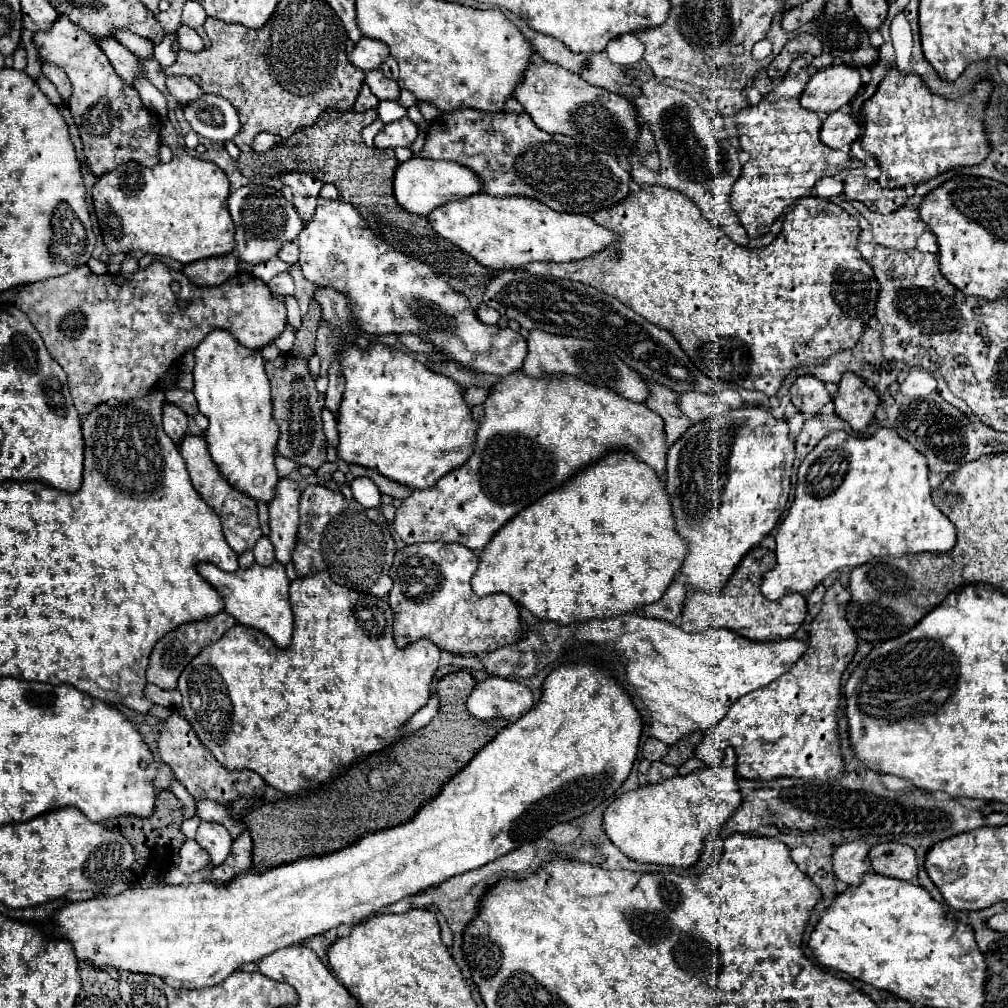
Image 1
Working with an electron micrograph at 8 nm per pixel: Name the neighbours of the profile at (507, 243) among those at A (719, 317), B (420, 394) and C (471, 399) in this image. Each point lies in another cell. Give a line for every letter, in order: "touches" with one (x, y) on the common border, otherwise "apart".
A: touches (588, 255)
B: apart
C: apart

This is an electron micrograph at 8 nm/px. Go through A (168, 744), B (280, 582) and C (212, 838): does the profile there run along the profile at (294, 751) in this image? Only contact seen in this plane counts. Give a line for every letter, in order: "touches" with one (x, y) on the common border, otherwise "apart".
A: touches (213, 754)
B: touches (266, 633)
C: apart

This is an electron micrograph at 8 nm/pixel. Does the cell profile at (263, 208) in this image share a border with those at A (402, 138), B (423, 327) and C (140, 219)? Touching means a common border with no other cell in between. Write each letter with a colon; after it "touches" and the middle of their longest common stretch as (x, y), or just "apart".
A: apart
B: touches (301, 231)
C: touches (231, 221)

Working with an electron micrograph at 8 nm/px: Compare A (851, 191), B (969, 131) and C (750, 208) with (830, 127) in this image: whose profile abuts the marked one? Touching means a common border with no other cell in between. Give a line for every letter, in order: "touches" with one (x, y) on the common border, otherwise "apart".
A: apart
B: touches (861, 128)
C: touches (825, 143)

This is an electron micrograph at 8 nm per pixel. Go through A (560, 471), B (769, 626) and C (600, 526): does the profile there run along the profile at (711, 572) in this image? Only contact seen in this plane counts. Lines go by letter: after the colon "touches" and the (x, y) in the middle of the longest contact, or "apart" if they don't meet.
A: touches (665, 462)
B: touches (729, 576)
C: touches (674, 523)

